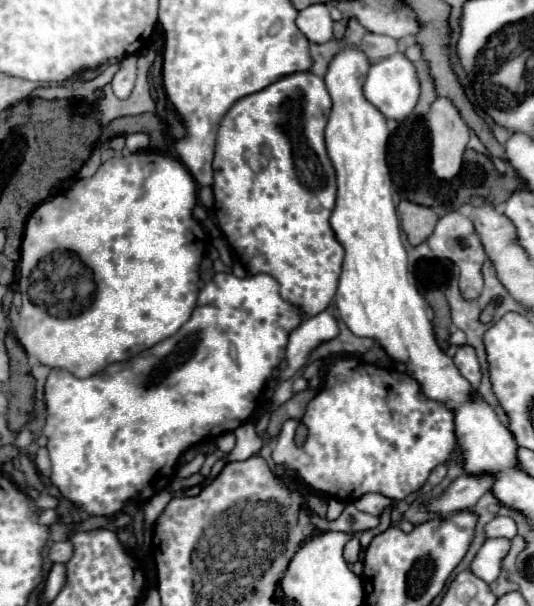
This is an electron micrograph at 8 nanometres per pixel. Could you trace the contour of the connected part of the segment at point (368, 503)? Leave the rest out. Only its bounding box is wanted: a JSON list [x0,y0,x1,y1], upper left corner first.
[354,493,396,517]

